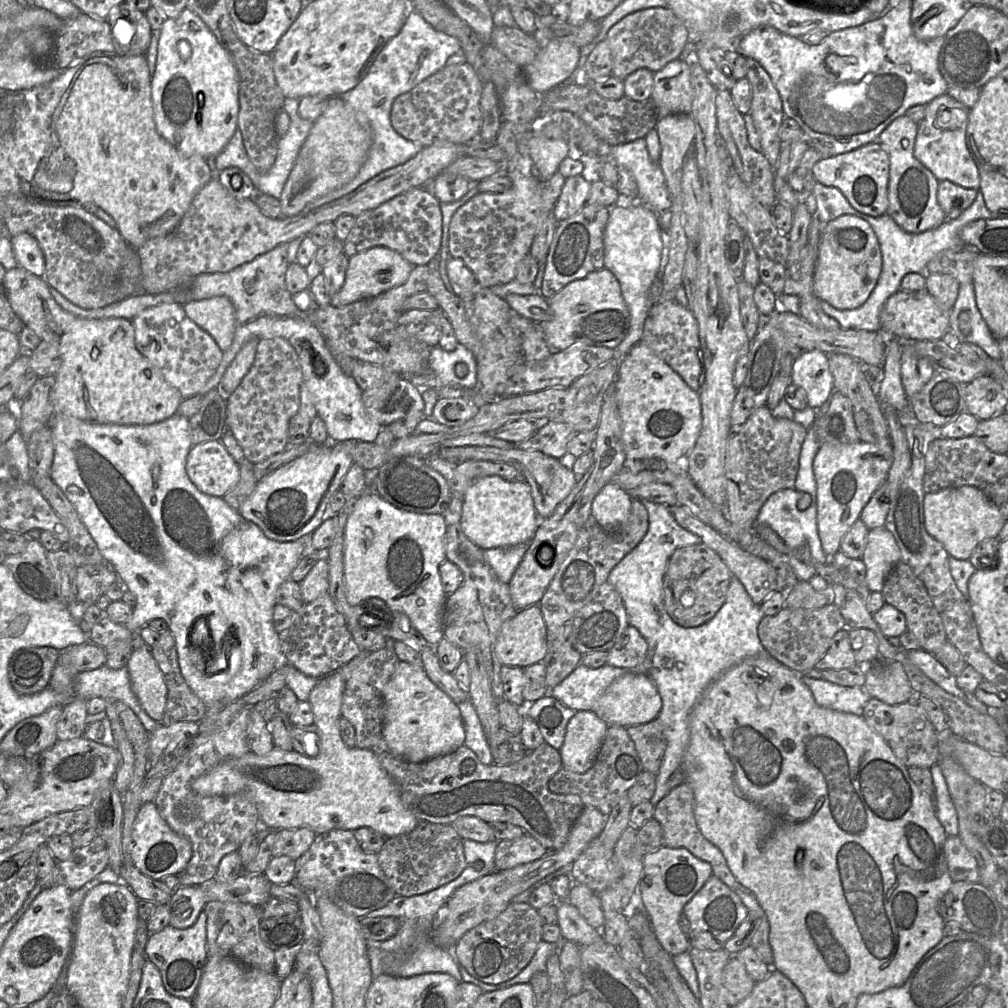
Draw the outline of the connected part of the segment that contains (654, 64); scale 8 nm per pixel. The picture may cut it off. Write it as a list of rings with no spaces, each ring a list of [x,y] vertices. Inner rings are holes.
[[[655,7],[628,14],[608,30],[605,40],[612,55],[612,75],[623,81],[638,69],[646,68],[655,73],[680,58],[692,35],[669,7]]]

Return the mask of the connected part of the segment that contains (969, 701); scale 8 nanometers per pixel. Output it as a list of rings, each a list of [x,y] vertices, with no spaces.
[[[922,649],[907,652],[908,659],[917,666],[929,679],[946,692],[958,697],[967,705],[982,714],[990,714],[988,706],[979,701],[974,693],[964,691],[952,675],[931,653]]]

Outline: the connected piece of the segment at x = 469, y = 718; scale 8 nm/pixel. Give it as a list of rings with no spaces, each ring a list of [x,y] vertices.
[[[470,700],[458,704],[465,730],[464,745],[470,748],[484,765],[493,764],[493,756],[477,712]]]

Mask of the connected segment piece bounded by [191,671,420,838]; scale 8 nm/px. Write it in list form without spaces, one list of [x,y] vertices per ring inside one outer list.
[[[334,671],[331,674],[320,678],[318,680],[318,683],[315,685],[315,687],[309,694],[308,702],[311,705],[312,713],[314,716],[314,724],[319,730],[319,738],[320,738],[320,751],[316,757],[307,757],[298,754],[293,750],[284,751],[275,746],[268,754],[262,756],[259,756],[254,752],[249,751],[241,757],[224,759],[216,766],[214,766],[212,769],[210,769],[208,772],[195,778],[191,784],[192,790],[199,796],[231,796],[235,794],[245,795],[255,804],[257,811],[259,813],[260,820],[268,828],[273,830],[285,830],[285,829],[295,829],[305,827],[312,830],[316,835],[320,835],[327,833],[331,830],[355,831],[356,829],[367,827],[383,835],[386,838],[395,837],[413,831],[418,826],[420,821],[404,807],[398,786],[390,778],[387,772],[383,769],[377,756],[369,750],[359,749],[356,747],[348,748],[341,739],[339,730],[339,719],[342,717],[341,705],[344,689],[345,689],[345,679],[342,673],[340,671]]]

